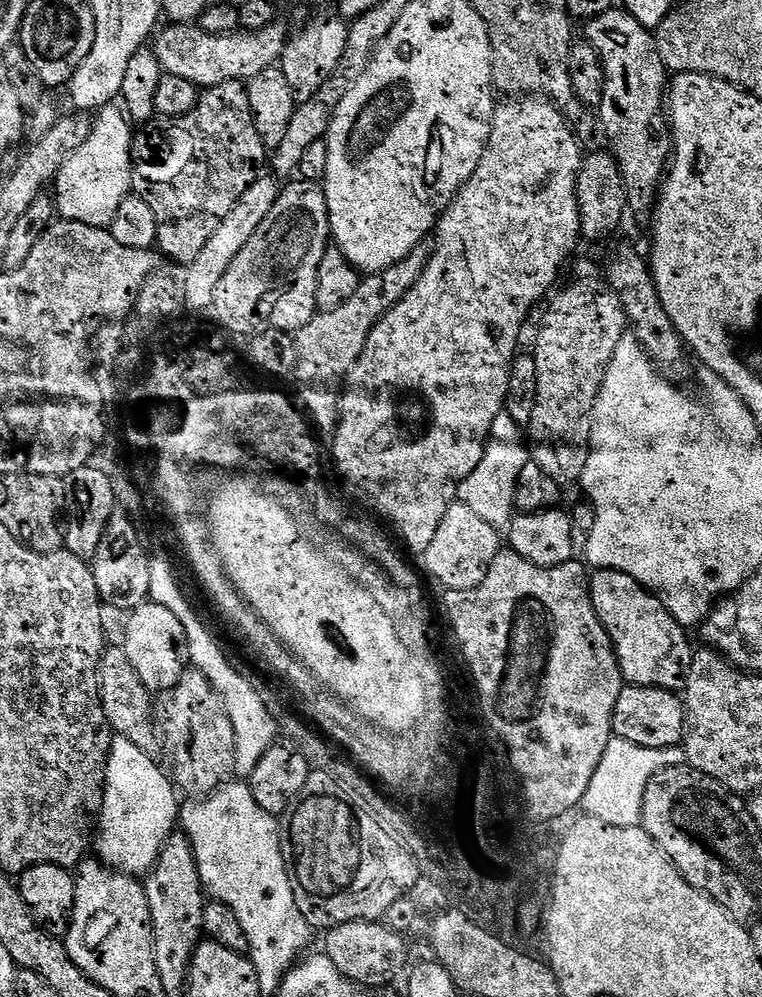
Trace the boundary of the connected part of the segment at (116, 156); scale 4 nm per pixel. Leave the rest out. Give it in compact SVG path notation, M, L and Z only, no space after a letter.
M121 112L121 114L118 115L116 119L108 119L106 124L101 129L99 127L96 131L93 131L90 136L90 141L85 147L85 150L82 153L74 156L74 158L72 158L69 163L67 163L66 167L62 169L62 172L59 173L56 179L57 186L59 185L60 187L62 187L62 189L59 190L56 196L56 206L54 205L55 211L61 219L80 221L83 224L92 225L95 228L105 228L109 227L117 218L117 215L121 208L121 204L126 198L131 195L131 192L133 191L133 189L131 189L132 180L134 181L134 131L132 132L132 129L134 129L133 125L131 124L131 121L127 118L127 115L125 113Z

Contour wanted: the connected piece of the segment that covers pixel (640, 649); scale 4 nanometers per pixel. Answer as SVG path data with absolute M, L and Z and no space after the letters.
M613 568L595 571L589 579L589 592L595 612L612 640L625 683L631 687L673 691L676 686L676 628L683 625L670 614L663 599L636 578L631 578L624 571L616 571Z

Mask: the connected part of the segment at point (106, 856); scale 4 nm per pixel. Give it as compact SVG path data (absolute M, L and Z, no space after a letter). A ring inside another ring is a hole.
M119 735L113 739L104 785L104 807L98 817L98 839L94 848L100 851L98 856L104 864L135 878L156 868L160 851L165 851L166 841L173 835L172 823L176 820L176 792L167 774L156 764L157 761L134 742Z

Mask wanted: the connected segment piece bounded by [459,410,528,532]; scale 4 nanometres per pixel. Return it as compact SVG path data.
M506 410L500 412L493 426L491 439L499 444L494 446L495 443L490 442L486 445L482 462L466 480L462 481L459 501L468 505L472 511L492 524L499 532L506 532L511 529L518 510L516 507L517 479L512 476L505 478L502 474L513 468L514 460L523 461L527 457L528 450L524 443L523 429L521 432L513 416Z

